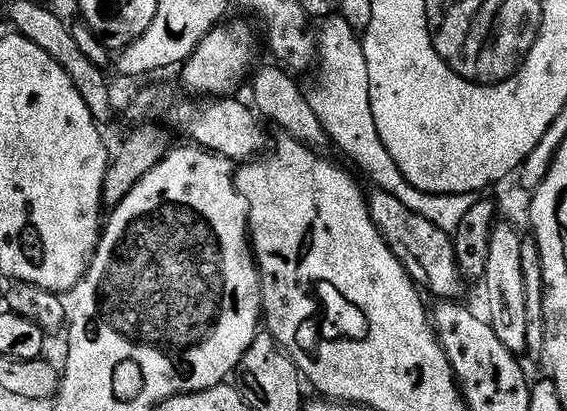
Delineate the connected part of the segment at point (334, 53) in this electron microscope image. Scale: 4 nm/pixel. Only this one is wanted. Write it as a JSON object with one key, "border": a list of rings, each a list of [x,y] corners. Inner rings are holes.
{"border":[[[329,16],[321,25],[324,26],[320,33],[318,29],[316,42],[320,78],[316,81],[316,90],[312,94],[309,92],[306,98],[314,109],[314,115],[318,115],[329,142],[337,145],[373,181],[371,184],[375,188],[394,195],[410,207],[410,211],[422,215],[444,233],[455,233],[458,223],[462,223],[470,207],[474,207],[477,194],[423,193],[397,171],[394,159],[390,159],[390,151],[386,151],[382,143],[382,135],[378,135],[378,127],[374,127],[374,115],[370,111],[370,71],[366,67],[363,40],[342,16]]]}

